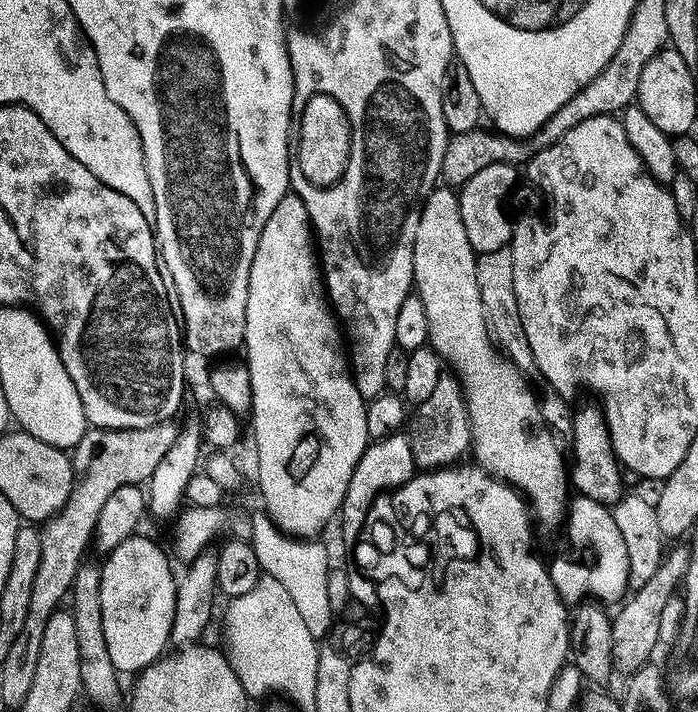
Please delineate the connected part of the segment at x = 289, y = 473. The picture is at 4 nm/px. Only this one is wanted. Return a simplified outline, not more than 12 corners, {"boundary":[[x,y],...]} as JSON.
{"boundary":[[312,219],[250,270],[263,507],[316,538],[370,445]]}

